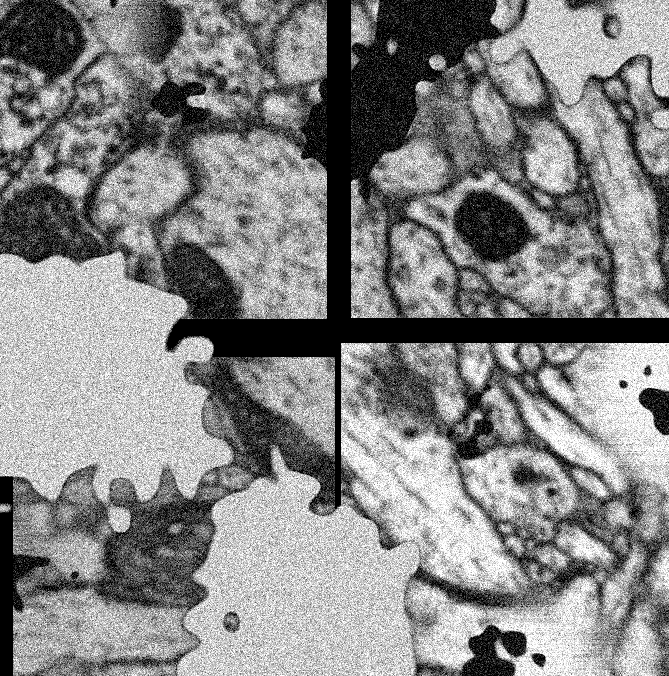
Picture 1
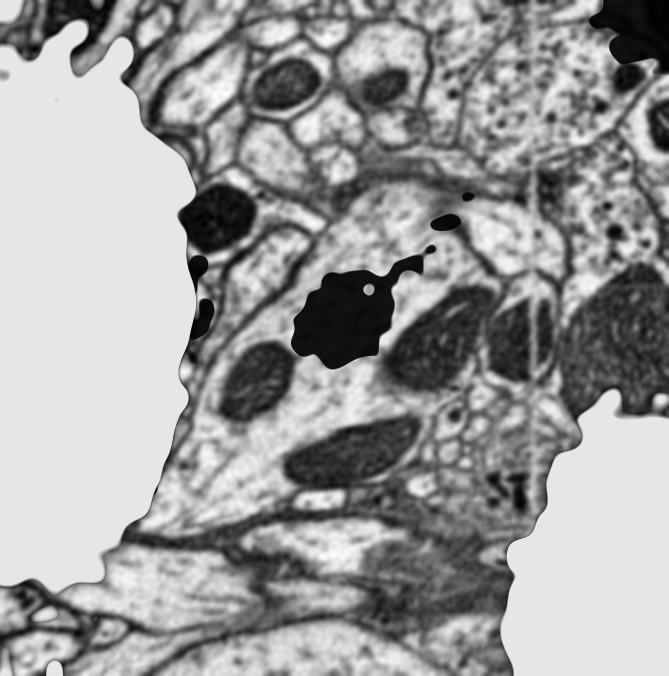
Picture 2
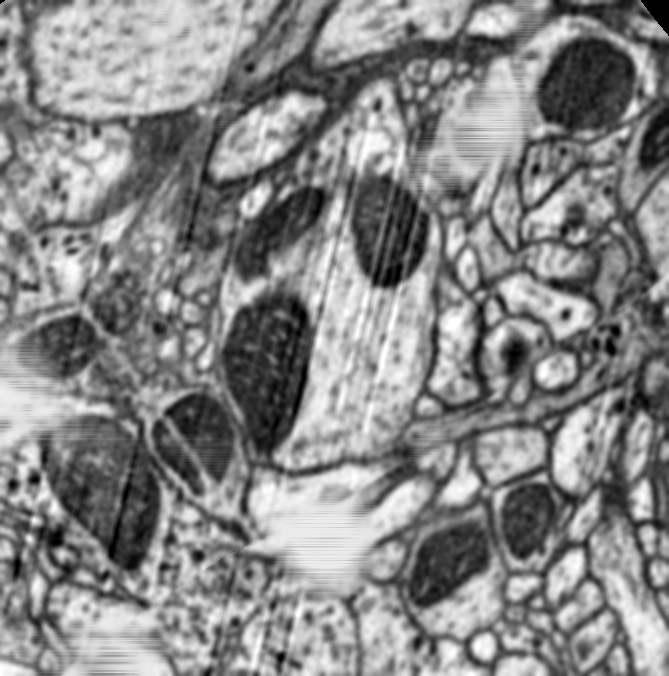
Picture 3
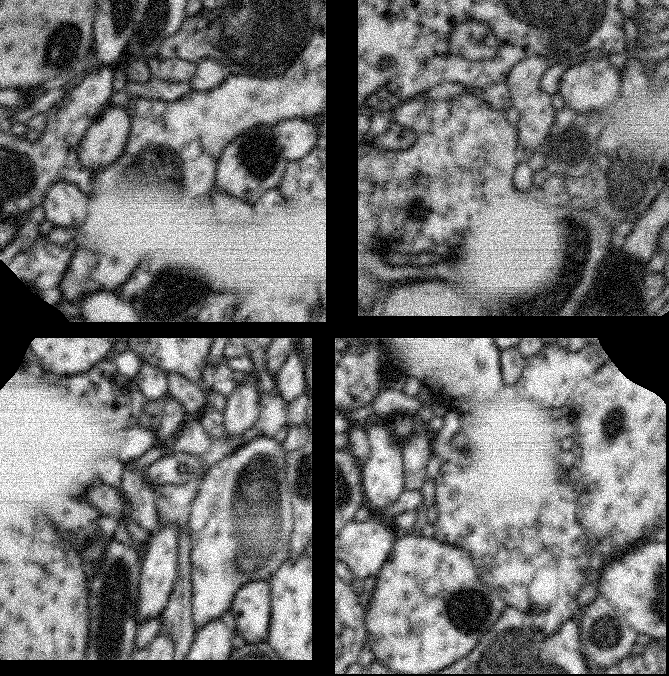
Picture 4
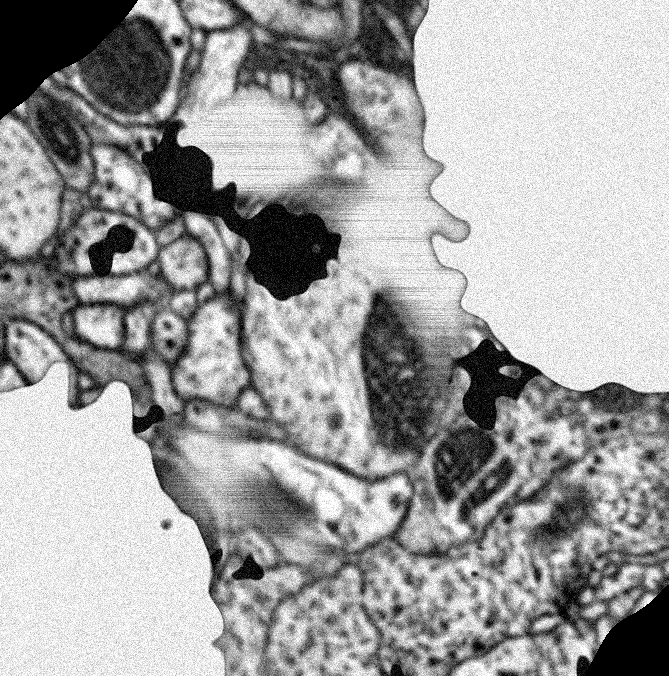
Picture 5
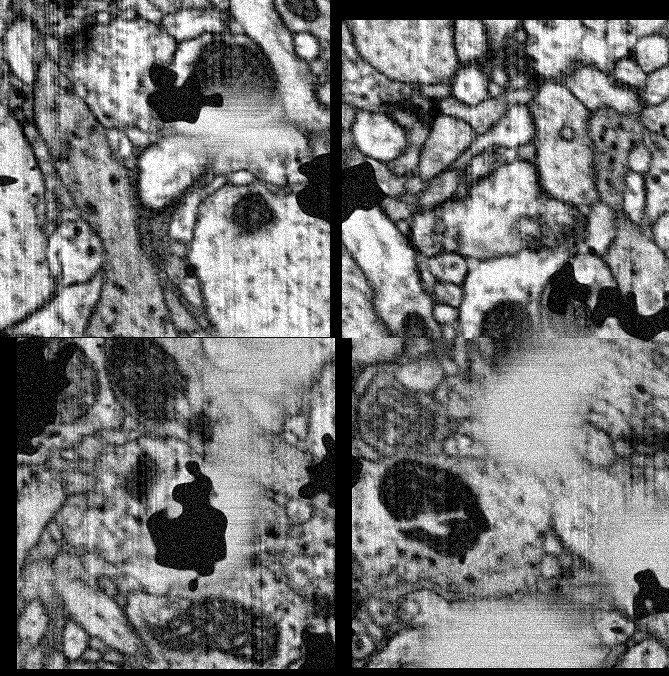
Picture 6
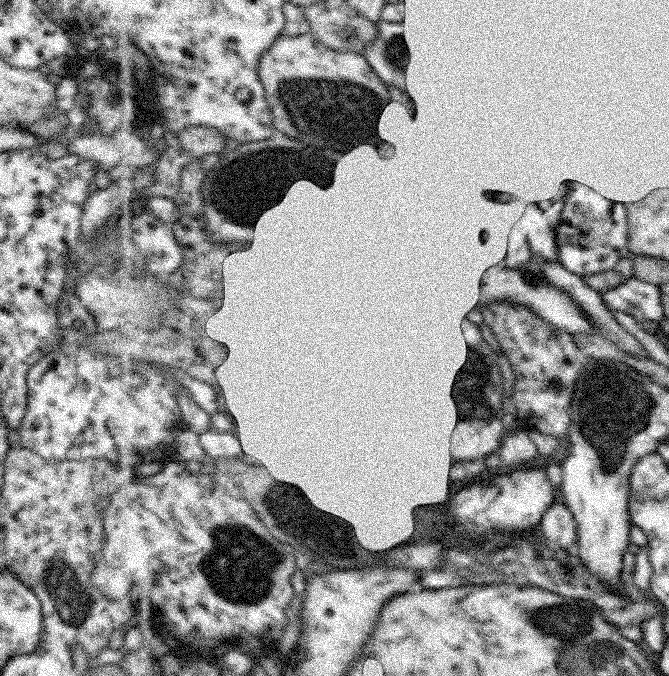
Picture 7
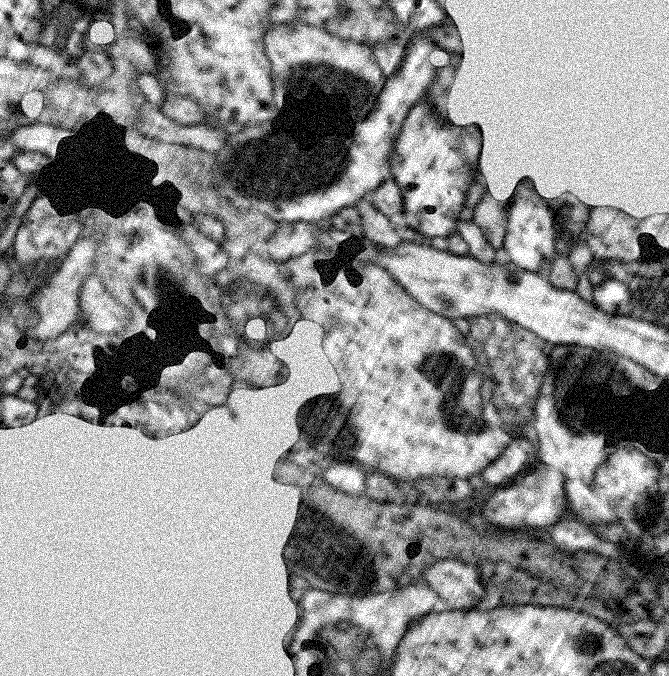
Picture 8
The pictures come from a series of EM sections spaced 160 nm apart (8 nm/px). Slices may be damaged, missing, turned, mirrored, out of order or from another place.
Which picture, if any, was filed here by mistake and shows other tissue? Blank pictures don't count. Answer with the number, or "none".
4

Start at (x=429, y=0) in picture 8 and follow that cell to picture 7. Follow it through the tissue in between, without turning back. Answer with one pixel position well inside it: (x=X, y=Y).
(x=395, y=55)

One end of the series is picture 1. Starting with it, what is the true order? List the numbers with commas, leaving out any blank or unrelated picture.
1, 2, 3, 5, 7, 8, 6

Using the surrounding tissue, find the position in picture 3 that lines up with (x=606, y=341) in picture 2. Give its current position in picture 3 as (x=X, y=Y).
(x=126, y=489)

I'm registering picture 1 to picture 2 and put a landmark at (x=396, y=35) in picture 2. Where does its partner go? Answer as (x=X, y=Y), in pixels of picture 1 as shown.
(x=357, y=8)

